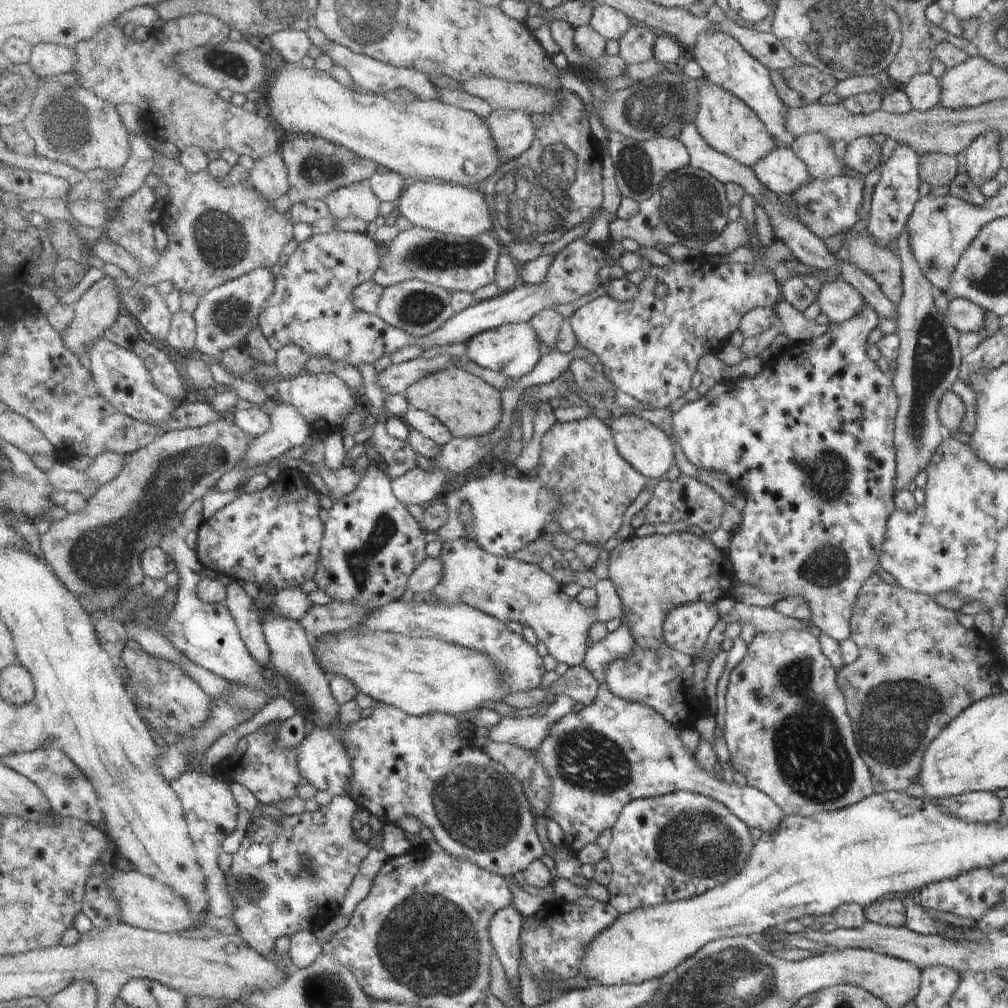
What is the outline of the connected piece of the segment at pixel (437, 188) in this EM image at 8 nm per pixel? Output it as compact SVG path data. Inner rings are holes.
M414 180L412 185L403 190L401 200L396 204L396 212L404 216L411 225L446 235L475 238L487 233L496 236L493 216L484 193L461 184L442 180Z

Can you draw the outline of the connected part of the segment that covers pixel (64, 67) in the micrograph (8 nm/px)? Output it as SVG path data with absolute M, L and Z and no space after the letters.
M39 42L33 45L28 64L35 75L51 77L73 73L75 62L77 62L77 56L71 47L52 42Z

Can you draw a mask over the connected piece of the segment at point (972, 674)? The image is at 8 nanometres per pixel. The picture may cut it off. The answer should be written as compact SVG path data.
M878 574L867 576L867 580L859 586L857 598L853 602L853 610L851 610L851 618L849 620L850 639L857 647L857 660L849 666L843 666L835 675L836 684L843 695L845 701L846 713L851 719L851 730L853 730L853 738L855 738L855 748L863 762L871 774L871 786L873 793L882 793L887 791L905 791L907 786L915 783L919 766L921 766L921 756L925 752L925 748L929 746L931 740L935 740L935 736L945 728L952 718L959 716L965 708L971 706L971 703L977 702L986 696L989 696L991 688L999 683L997 670L999 666L989 658L987 648L981 644L979 646L979 636L983 640L983 635L975 628L966 629L957 621L957 611L940 607L933 601L932 596L923 593L913 593L899 587L898 585L886 584Z

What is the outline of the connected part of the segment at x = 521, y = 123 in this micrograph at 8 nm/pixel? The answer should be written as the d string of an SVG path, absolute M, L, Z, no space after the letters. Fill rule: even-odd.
M496 110L485 119L485 124L503 162L523 156L537 138L537 126L528 112Z

